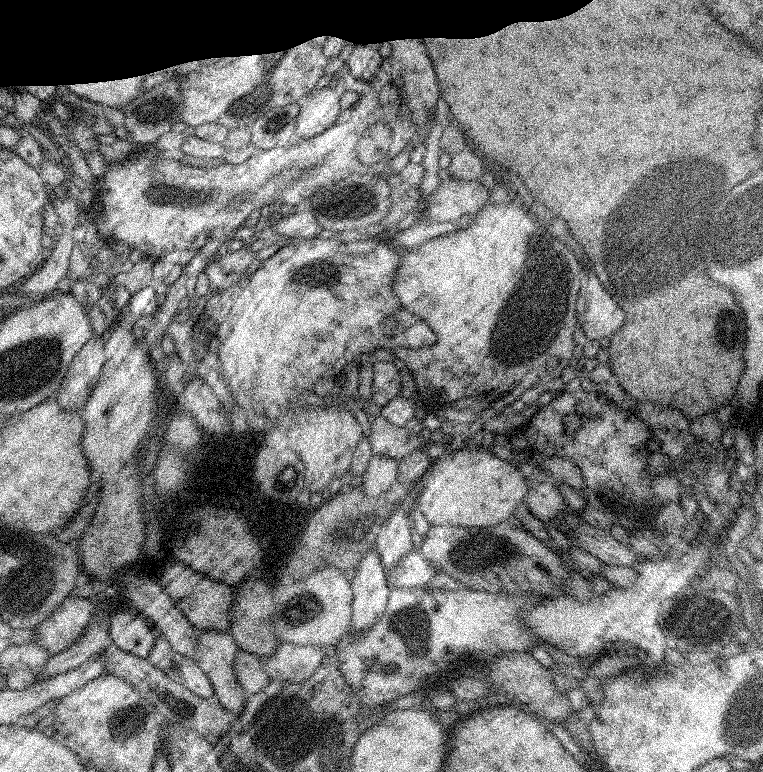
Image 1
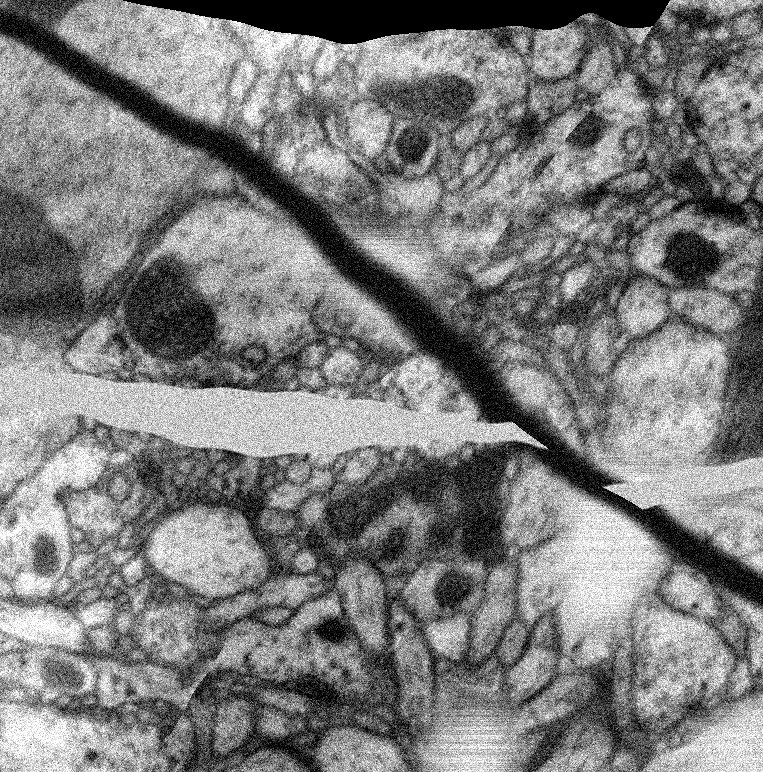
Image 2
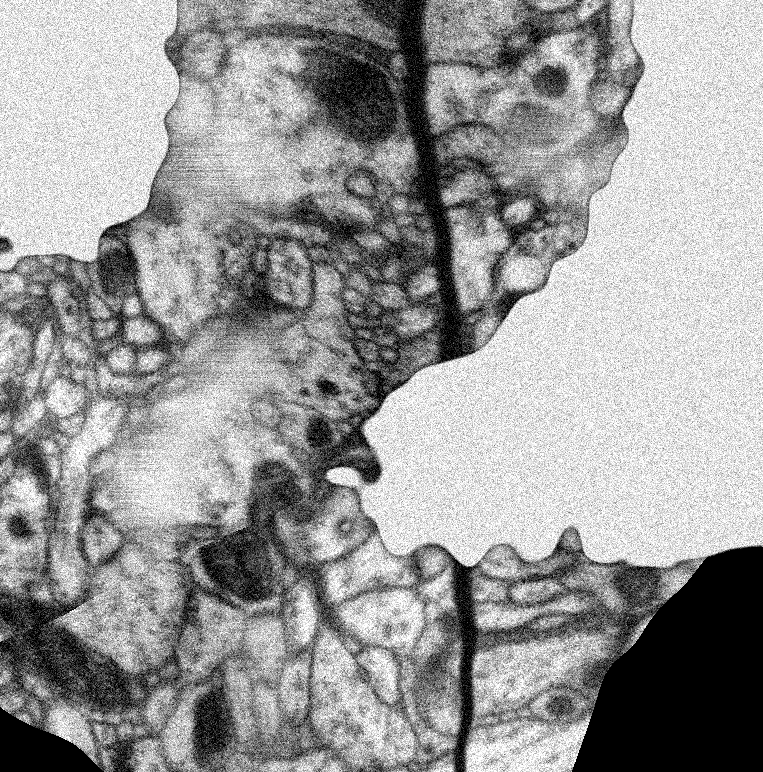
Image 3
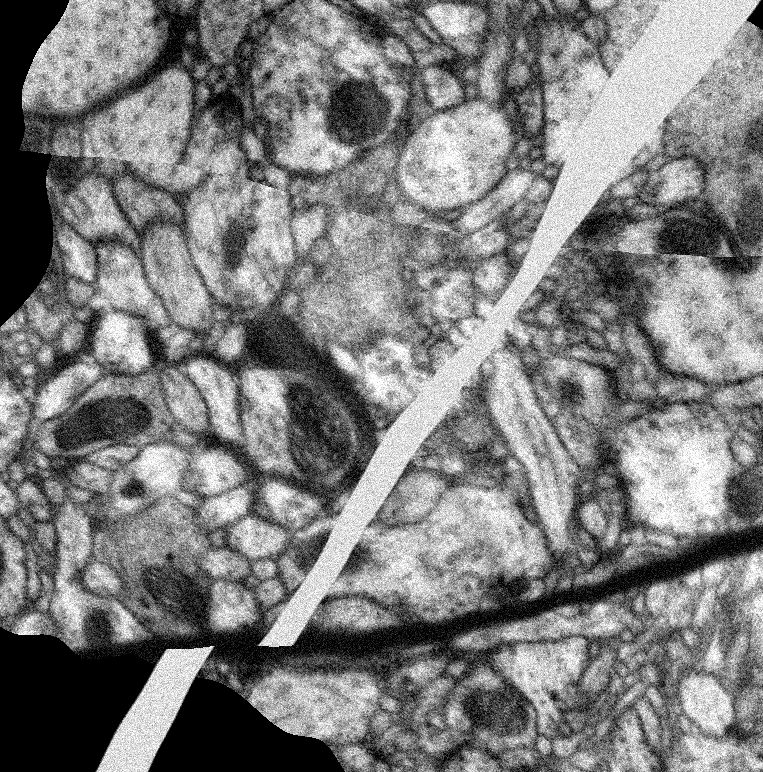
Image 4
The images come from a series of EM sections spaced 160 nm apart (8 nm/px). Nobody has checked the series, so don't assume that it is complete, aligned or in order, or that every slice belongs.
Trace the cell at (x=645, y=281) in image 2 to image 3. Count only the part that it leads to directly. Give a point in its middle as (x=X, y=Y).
(x=100, y=542)

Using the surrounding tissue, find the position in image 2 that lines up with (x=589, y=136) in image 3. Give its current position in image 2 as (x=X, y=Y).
(x=38, y=610)

